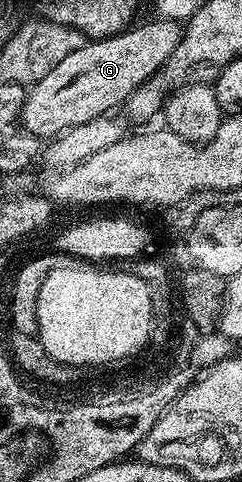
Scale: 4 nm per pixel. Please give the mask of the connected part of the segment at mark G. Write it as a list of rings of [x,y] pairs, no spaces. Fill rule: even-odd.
[[[157,17],[151,19],[151,23],[139,22],[121,31],[119,35],[88,41],[83,48],[68,53],[59,64],[51,66],[43,78],[27,90],[26,105],[20,116],[21,130],[39,135],[43,141],[50,141],[63,131],[71,131],[76,125],[84,125],[113,112],[113,107],[118,107],[121,103],[123,106],[129,100],[130,94],[140,85],[147,83],[166,64],[168,57],[176,53],[176,45],[180,45],[182,40],[184,27],[179,20]]]

